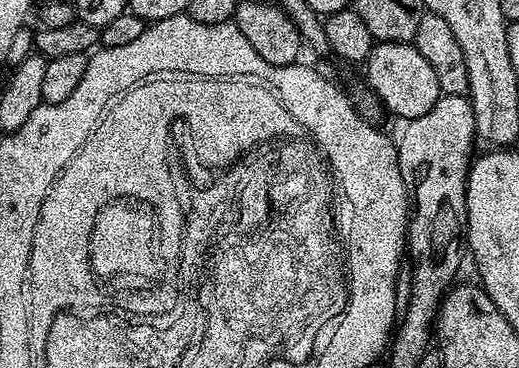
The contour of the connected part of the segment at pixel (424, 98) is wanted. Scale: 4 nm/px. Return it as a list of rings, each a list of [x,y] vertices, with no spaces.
[[[377,43],[371,49],[369,58],[363,64],[363,70],[367,78],[367,85],[381,98],[381,106],[386,112],[398,115],[401,121],[413,120],[423,117],[438,98],[442,96],[439,89],[439,81],[435,81],[435,73],[431,70],[431,65],[427,65],[423,53],[414,47],[412,43]]]

